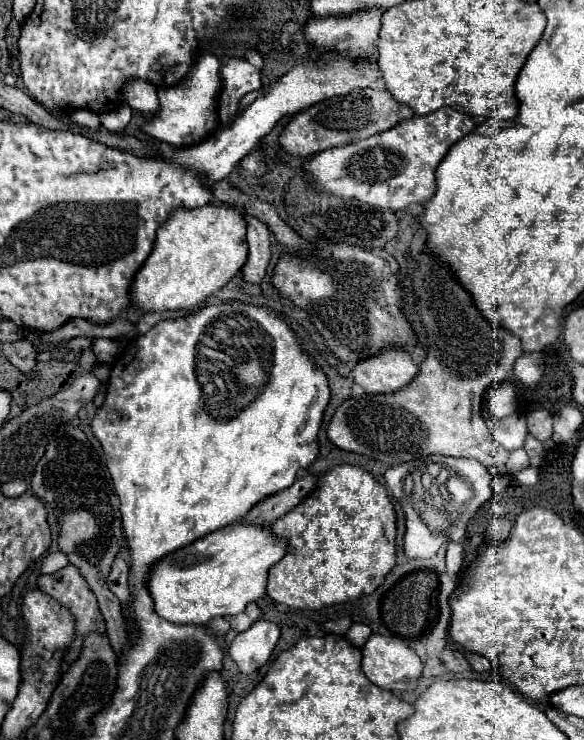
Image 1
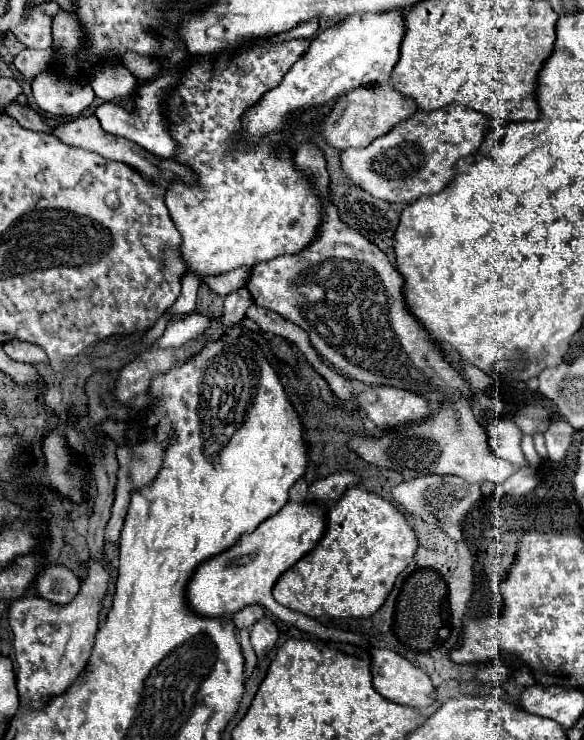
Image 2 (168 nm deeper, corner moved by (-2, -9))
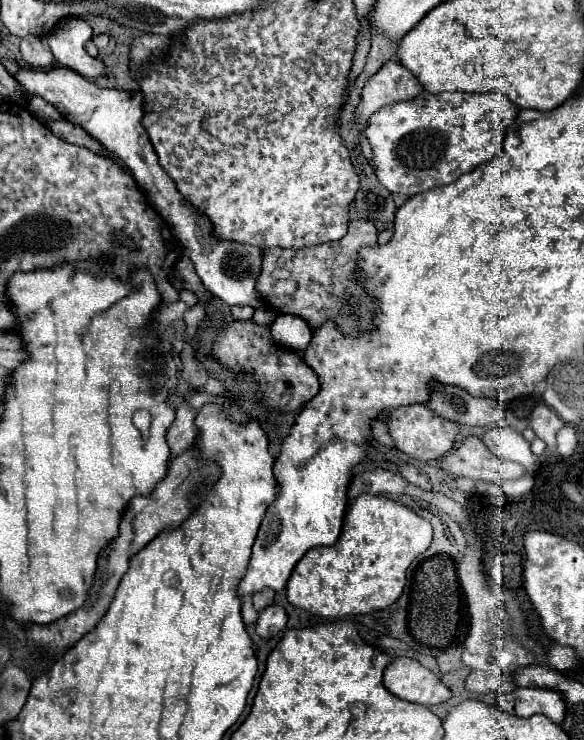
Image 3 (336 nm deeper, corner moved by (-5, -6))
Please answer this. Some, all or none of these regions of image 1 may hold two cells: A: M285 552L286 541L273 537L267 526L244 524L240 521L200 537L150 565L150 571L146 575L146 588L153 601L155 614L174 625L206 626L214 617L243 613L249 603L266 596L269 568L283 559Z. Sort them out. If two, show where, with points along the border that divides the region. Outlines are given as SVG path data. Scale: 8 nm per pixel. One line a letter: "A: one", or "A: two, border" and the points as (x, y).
A: one

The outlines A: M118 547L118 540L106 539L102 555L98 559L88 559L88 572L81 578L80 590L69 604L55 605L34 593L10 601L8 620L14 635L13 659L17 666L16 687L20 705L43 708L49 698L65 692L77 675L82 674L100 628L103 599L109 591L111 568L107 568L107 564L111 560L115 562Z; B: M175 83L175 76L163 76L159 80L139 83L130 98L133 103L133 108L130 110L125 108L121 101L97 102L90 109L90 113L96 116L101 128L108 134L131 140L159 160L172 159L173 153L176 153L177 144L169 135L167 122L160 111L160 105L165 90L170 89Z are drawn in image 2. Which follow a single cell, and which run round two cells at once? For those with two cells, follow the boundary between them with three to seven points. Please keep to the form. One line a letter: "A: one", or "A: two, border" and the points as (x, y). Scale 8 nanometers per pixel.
A: one
B: one

